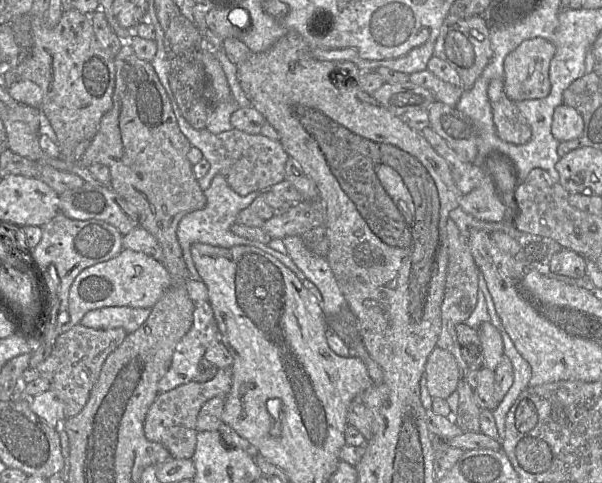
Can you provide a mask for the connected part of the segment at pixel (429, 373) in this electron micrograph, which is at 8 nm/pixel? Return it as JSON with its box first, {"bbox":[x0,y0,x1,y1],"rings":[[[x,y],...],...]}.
{"bbox":[423,347,459,400],"rings":[[[435,347],[427,358],[423,376],[430,396],[446,400],[458,386],[459,367],[455,357]]]}

